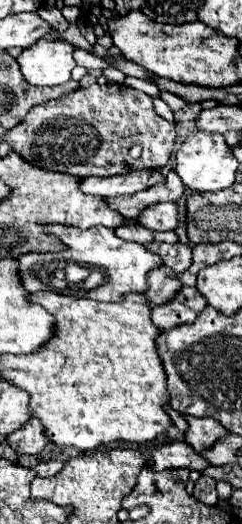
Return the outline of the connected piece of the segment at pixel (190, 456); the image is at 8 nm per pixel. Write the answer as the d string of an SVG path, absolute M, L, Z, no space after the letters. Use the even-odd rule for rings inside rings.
M172 441L166 445L160 445L152 451L152 469L154 471L166 471L166 469L180 469L188 467L192 471L202 471L208 467L206 459L202 459L194 449L184 441Z

